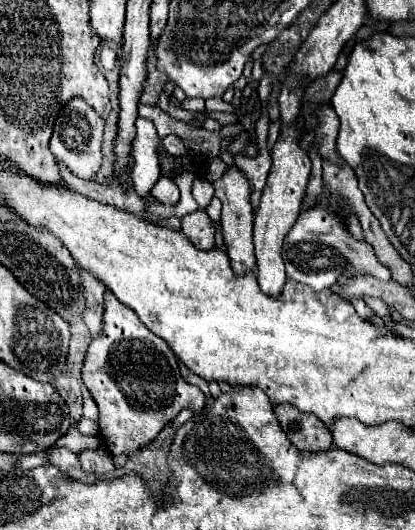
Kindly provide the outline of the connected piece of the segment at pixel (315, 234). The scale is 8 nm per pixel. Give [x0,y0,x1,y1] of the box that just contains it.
[283,206,391,290]

